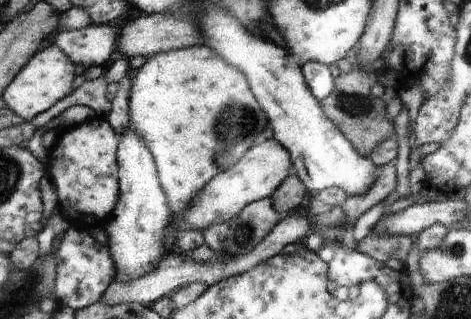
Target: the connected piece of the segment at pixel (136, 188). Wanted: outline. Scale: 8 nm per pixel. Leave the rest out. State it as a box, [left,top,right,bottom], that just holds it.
[105,126,171,279]

